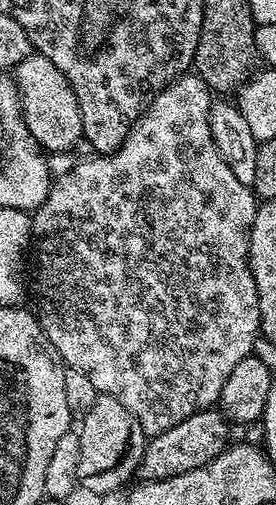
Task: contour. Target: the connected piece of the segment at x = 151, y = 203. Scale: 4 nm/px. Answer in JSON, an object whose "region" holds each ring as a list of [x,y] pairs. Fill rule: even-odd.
{"region":[[[187,74],[178,77],[173,84],[169,84],[162,93],[154,97],[154,101],[148,106],[148,110],[138,121],[134,127],[130,129],[130,133],[126,137],[123,144],[118,145],[115,152],[109,154],[98,154],[93,158],[95,160],[82,160],[75,168],[70,168],[62,177],[55,179],[50,186],[48,198],[44,198],[44,202],[33,213],[32,216],[32,236],[33,247],[38,247],[41,255],[38,258],[38,308],[36,307],[36,315],[38,322],[41,324],[44,334],[48,338],[48,342],[52,342],[54,351],[62,360],[67,368],[74,368],[76,371],[82,371],[88,376],[89,381],[94,385],[98,394],[103,396],[111,396],[116,398],[125,408],[134,415],[137,427],[141,428],[146,433],[147,437],[159,436],[164,430],[168,430],[172,426],[176,426],[180,422],[184,422],[184,418],[188,418],[194,412],[200,412],[209,409],[211,406],[219,403],[222,395],[222,387],[228,378],[228,374],[232,374],[232,369],[236,367],[236,362],[240,362],[245,356],[251,355],[255,351],[254,339],[259,339],[260,336],[260,310],[258,309],[258,291],[256,290],[256,282],[254,276],[250,273],[250,227],[254,221],[254,213],[256,211],[256,199],[250,193],[251,189],[247,185],[240,182],[240,178],[236,178],[236,174],[232,174],[229,164],[224,157],[218,153],[216,146],[212,142],[212,130],[210,129],[210,106],[212,103],[212,89],[203,82],[197,74]]]}

